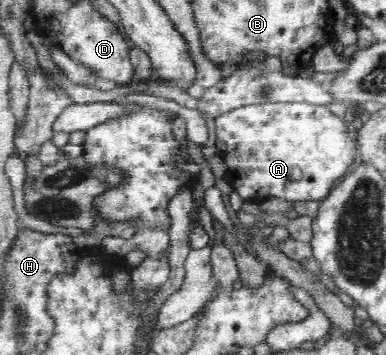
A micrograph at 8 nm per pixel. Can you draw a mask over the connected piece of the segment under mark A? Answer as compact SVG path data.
M262 102L241 106L215 118L220 154L228 164L224 179L249 202L261 204L270 197L295 201L326 199L334 182L342 178L358 157L354 135L350 135L344 119L330 112L325 105L307 102Z

